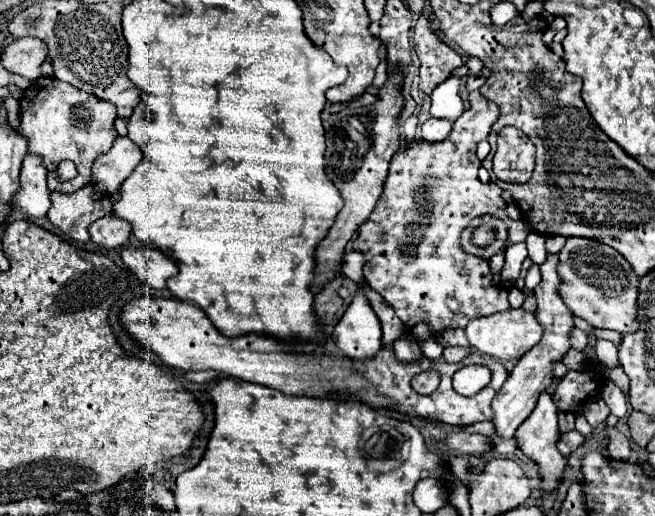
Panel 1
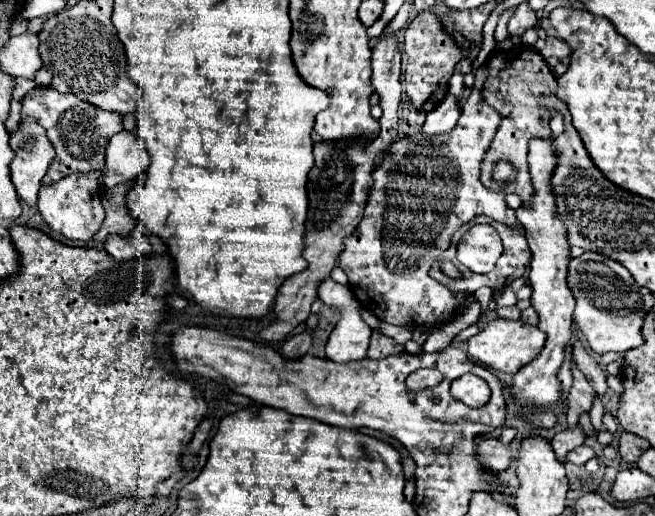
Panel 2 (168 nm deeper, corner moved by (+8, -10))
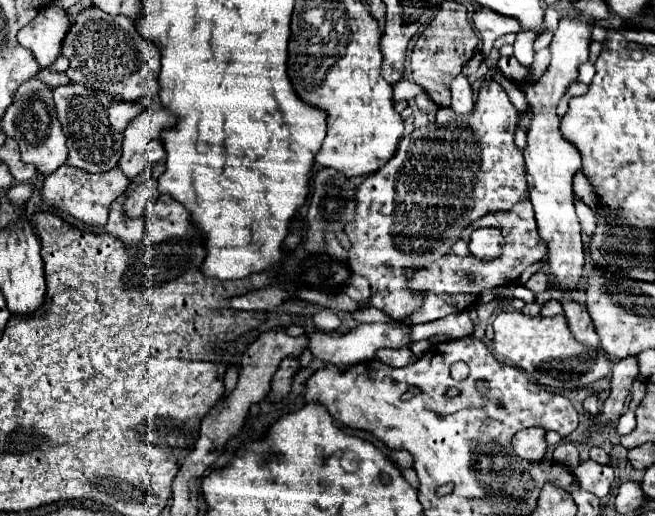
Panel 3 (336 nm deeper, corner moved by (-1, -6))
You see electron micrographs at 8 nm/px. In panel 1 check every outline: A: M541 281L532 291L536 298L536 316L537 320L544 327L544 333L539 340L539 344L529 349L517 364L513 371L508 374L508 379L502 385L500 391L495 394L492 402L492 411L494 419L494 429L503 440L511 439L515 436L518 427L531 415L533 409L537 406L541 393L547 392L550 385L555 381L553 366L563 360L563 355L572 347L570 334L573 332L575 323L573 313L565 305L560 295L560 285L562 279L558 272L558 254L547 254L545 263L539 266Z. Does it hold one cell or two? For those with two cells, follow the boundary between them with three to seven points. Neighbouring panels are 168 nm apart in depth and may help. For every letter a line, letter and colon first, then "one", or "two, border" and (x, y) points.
A: one

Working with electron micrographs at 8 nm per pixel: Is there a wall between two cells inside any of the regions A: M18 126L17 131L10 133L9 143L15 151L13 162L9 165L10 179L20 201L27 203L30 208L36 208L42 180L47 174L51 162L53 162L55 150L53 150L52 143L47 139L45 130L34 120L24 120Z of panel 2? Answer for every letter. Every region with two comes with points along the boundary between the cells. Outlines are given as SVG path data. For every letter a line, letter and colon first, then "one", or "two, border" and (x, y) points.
A: one

